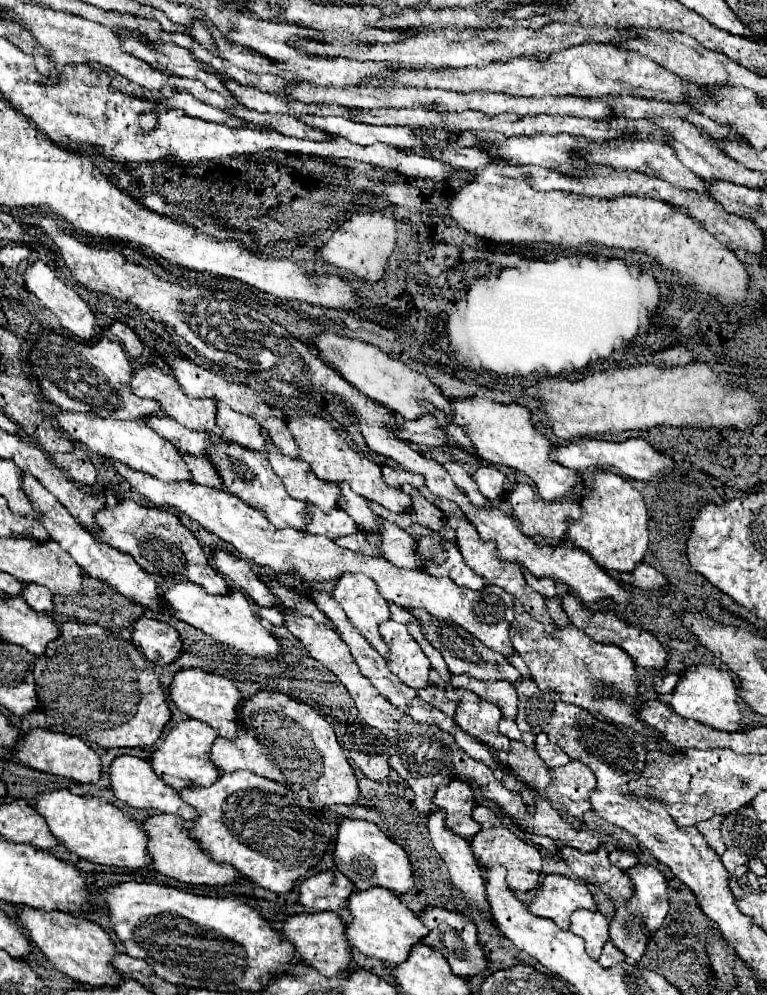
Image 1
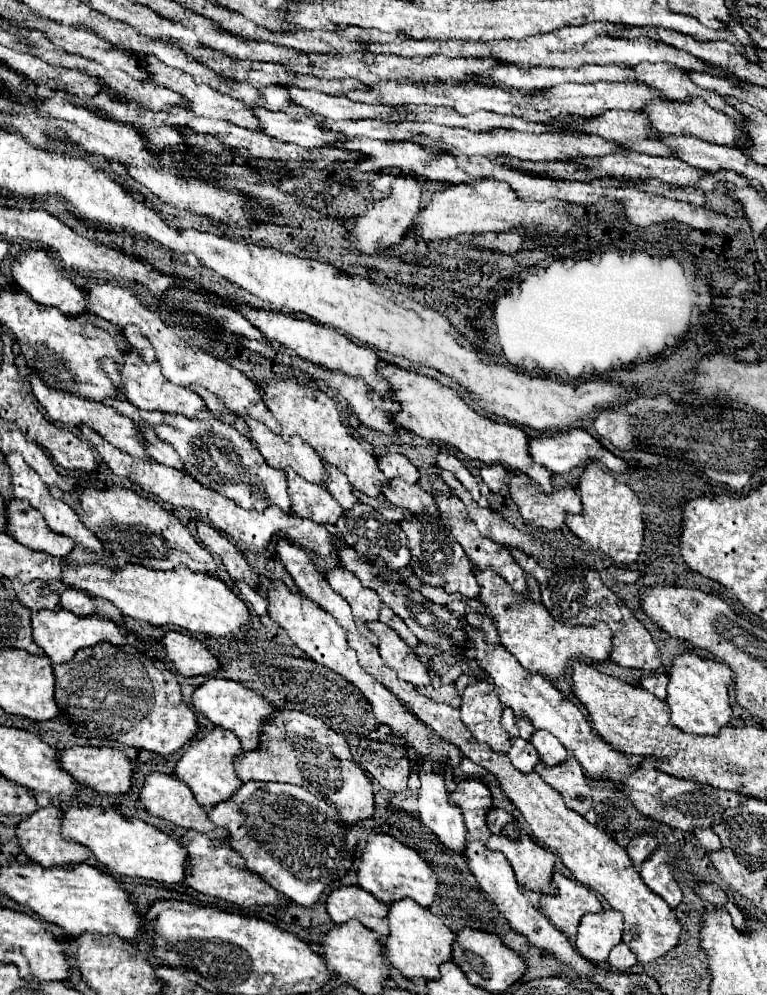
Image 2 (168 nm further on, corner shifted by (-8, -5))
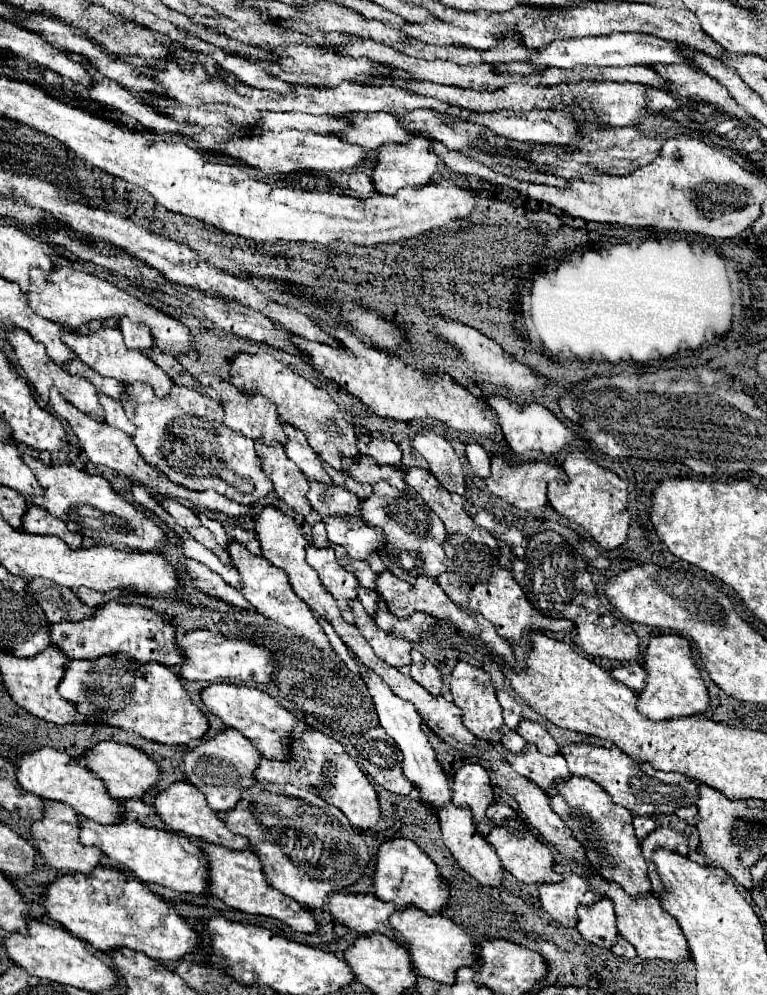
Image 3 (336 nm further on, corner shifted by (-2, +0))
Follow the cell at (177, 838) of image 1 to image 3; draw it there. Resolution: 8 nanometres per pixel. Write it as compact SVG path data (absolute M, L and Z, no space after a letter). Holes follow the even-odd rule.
M202 844L202 854L208 862L208 892L216 898L220 898L226 906L248 912L248 914L264 914L264 916L272 916L278 918L282 922L286 922L288 926L292 926L298 932L316 932L318 924L316 920L310 916L310 912L300 906L298 902L294 902L292 898L284 896L282 892L274 890L262 874L262 866L260 860L256 858L256 854L252 850L230 850L224 846L216 846L216 844Z

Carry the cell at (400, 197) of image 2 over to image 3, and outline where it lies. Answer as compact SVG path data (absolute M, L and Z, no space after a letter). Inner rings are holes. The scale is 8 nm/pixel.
M416 136L406 144L384 144L378 152L378 164L372 174L374 188L384 196L396 194L400 188L406 188L406 186L420 188L430 182L432 174L436 172L436 166L438 166L438 158L436 154L430 154L430 144L426 136Z

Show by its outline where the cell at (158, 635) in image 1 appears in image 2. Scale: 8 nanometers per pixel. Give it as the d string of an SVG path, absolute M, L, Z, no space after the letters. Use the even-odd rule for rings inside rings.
M170 631L164 635L162 645L176 671L182 673L184 677L196 677L196 675L214 677L222 667L216 655L212 655L202 641L194 639L188 633Z

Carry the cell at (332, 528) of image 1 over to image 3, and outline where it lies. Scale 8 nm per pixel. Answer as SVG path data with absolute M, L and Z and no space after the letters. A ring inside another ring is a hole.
M256 442L256 452L262 458L262 466L270 480L276 486L278 498L282 498L292 510L296 510L302 516L308 516L312 506L306 498L306 492L310 488L308 478L302 474L302 470L286 456L282 446L264 446Z

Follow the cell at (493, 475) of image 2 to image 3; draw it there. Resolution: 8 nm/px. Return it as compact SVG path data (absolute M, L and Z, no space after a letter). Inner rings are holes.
M468 444L466 446L466 458L470 472L478 478L488 478L490 476L490 462L492 454L488 454L480 444Z

